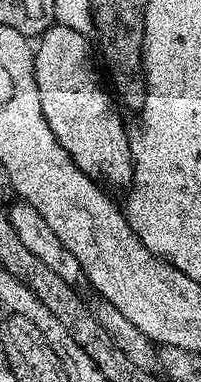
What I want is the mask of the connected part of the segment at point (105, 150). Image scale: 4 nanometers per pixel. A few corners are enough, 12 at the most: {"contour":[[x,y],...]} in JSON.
{"contour":[[88,37],[34,51],[41,112],[81,172],[135,175],[125,119]]}

